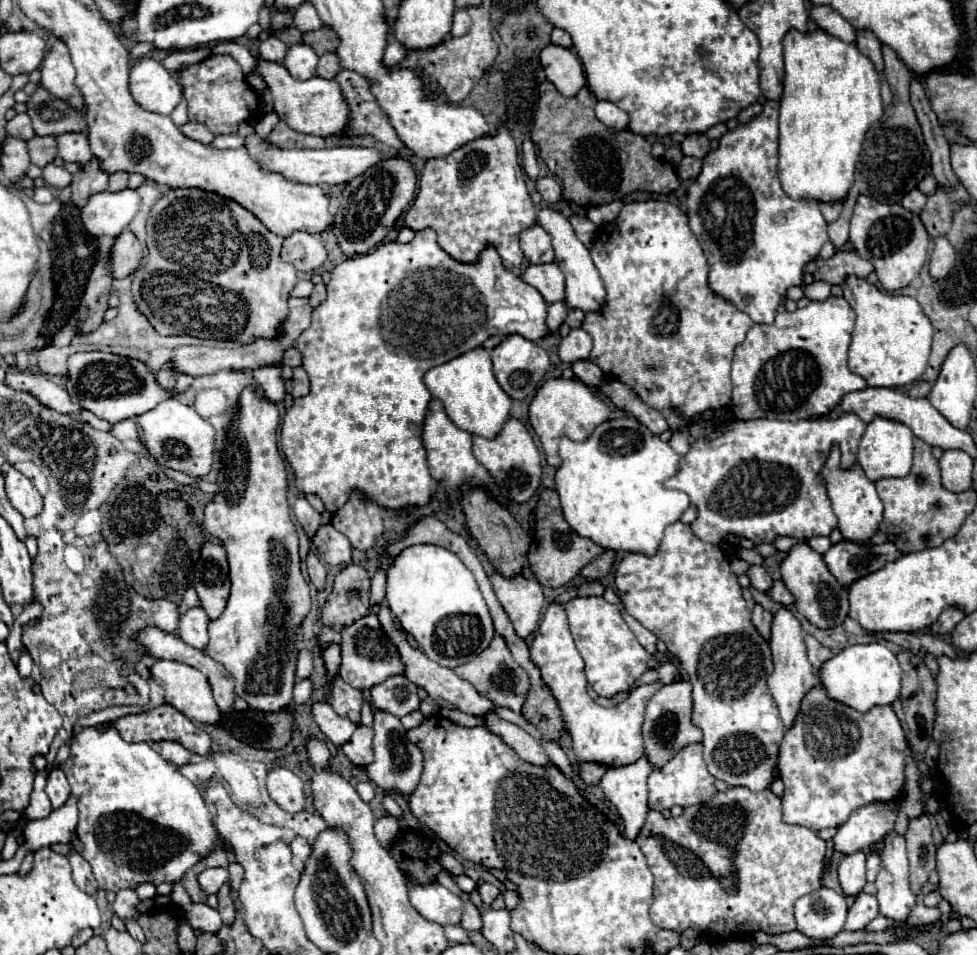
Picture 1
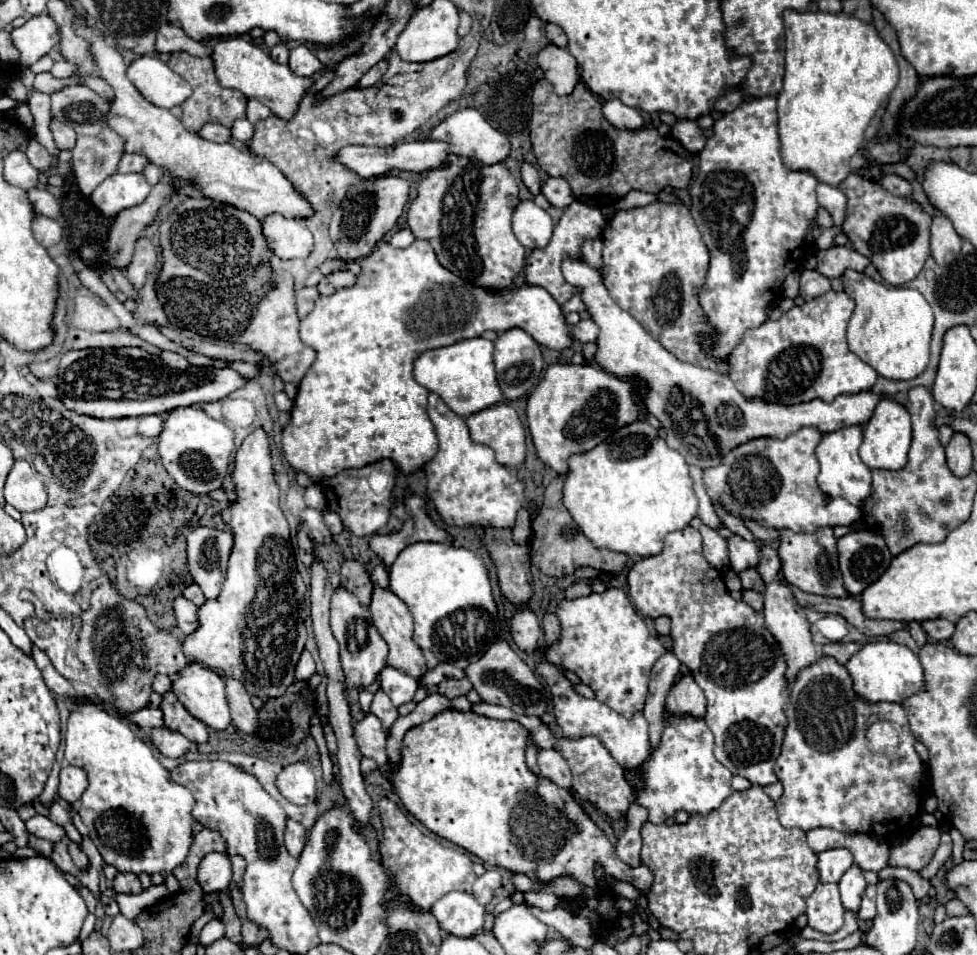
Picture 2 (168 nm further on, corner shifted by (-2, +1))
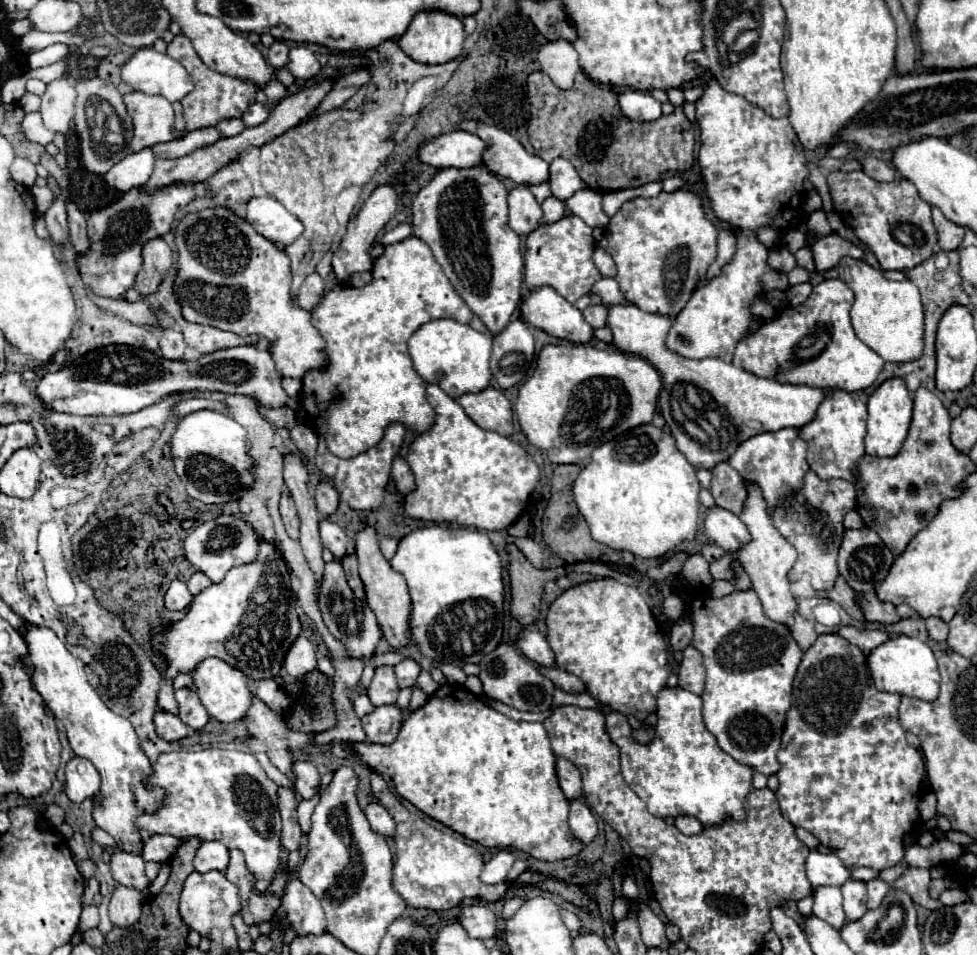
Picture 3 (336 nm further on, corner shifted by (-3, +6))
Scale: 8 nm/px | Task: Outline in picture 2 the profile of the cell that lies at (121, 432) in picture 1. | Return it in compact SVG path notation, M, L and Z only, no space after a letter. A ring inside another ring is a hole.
M145 415L145 417L139 417L137 433L139 433L141 437L147 437L147 439L157 437L157 435L161 433L163 417L165 417L165 415Z

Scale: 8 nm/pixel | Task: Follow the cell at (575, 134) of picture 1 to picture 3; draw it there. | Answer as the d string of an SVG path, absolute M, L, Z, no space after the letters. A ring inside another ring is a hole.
M532 72L528 76L528 100L530 100L528 136L536 156L540 156L546 162L552 162L554 158L570 160L578 168L578 174L582 176L586 186L600 194L622 188L644 186L648 182L660 180L664 172L688 170L692 166L694 138L692 138L692 124L686 118L682 106L678 106L668 116L660 116L654 122L632 122L622 114L618 106L618 96L620 96L618 90L594 84L584 72L576 76L576 84L570 90L556 88L544 72Z

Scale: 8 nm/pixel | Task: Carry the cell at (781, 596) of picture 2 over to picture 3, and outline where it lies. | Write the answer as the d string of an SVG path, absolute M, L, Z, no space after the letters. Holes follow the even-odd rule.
M746 482L746 490L748 490L748 496L746 496L746 502L744 502L744 508L740 512L740 518L742 522L748 526L750 530L750 536L752 540L748 544L744 544L736 556L738 560L742 562L746 574L750 576L752 580L752 588L754 592L758 594L760 602L762 602L762 608L764 608L764 614L774 620L774 622L780 622L780 624L786 624L788 628L794 624L794 616L796 616L796 602L794 602L794 596L790 592L790 580L788 580L788 570L794 566L796 562L796 550L794 546L774 528L772 524L772 518L770 518L770 512L768 512L768 504L766 500L762 498L762 492L760 488L754 484L754 482Z

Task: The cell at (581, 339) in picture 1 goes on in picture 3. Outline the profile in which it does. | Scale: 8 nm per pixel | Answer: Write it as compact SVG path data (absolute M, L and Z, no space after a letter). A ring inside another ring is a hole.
M590 304L586 310L584 310L584 320L592 326L592 328L602 328L606 326L606 320L608 318L608 308L604 304Z

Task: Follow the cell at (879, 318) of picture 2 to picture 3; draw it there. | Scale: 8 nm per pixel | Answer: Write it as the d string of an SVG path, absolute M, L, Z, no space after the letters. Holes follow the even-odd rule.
M850 256L842 258L836 270L854 292L850 316L858 338L868 344L874 352L878 352L886 362L916 360L924 350L924 308L920 302L918 288L910 280L888 280L878 268L870 266L864 260L854 260Z

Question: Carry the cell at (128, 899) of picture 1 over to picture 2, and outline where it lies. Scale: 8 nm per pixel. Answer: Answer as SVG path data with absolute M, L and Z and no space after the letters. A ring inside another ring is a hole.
M117 873L115 881L113 881L113 889L119 893L141 893L141 883L139 877L133 873Z

